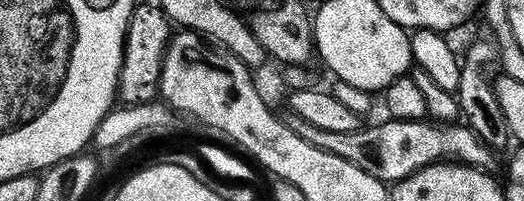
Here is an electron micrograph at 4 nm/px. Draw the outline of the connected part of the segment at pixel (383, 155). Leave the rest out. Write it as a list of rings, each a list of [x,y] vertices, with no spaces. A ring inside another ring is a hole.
[[[289,114],[286,122],[290,129],[294,129],[294,133],[298,133],[298,137],[302,137],[302,141],[310,141],[310,145],[318,145],[318,149],[334,153],[334,157],[343,157],[350,161],[350,165],[366,169],[370,177],[383,183],[400,182],[423,167],[429,167],[431,163],[445,161],[462,163],[479,171],[495,172],[497,152],[487,147],[463,122],[391,117],[385,120],[385,123],[376,123],[373,127],[358,125],[346,133],[318,129],[318,125],[310,125],[310,121],[302,121],[302,117],[294,114]]]

